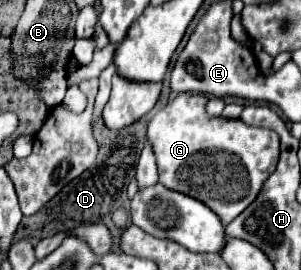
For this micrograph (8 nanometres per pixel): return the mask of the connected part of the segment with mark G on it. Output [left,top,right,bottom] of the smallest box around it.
[148,93,280,225]

